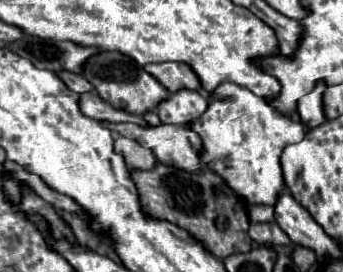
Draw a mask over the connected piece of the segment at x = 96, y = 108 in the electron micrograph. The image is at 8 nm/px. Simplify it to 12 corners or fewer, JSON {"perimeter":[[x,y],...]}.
{"perimeter":[[96,92],[80,96],[88,118],[110,124],[134,122],[148,126],[142,116],[102,102]]}

